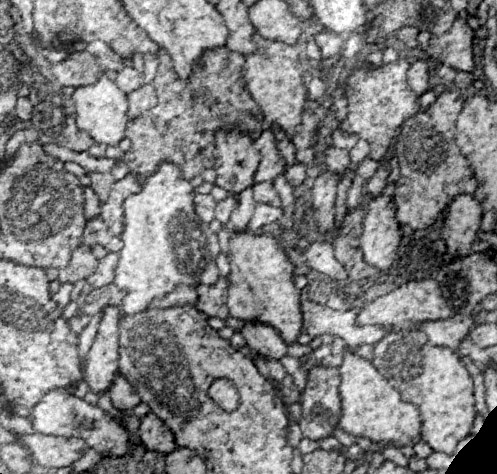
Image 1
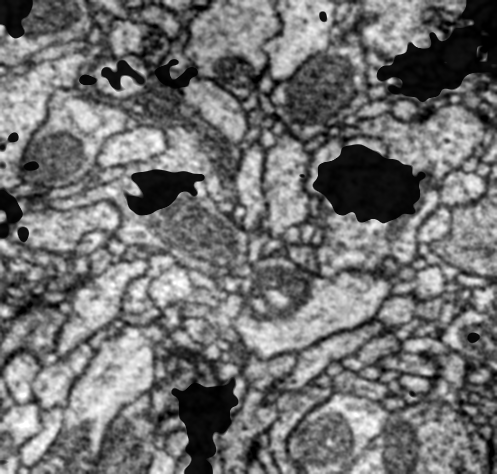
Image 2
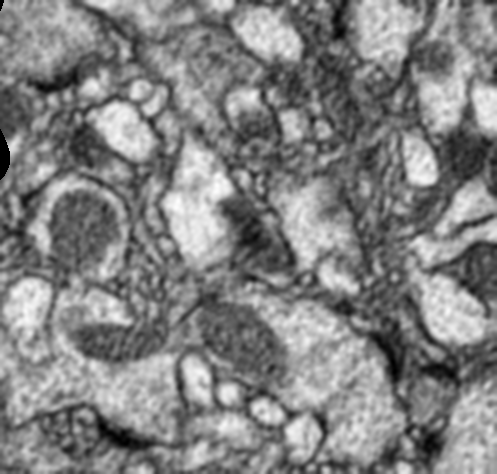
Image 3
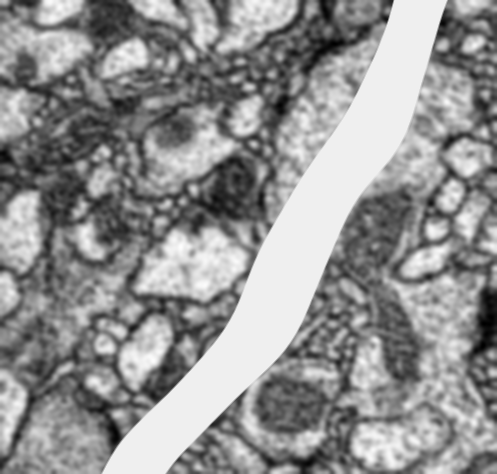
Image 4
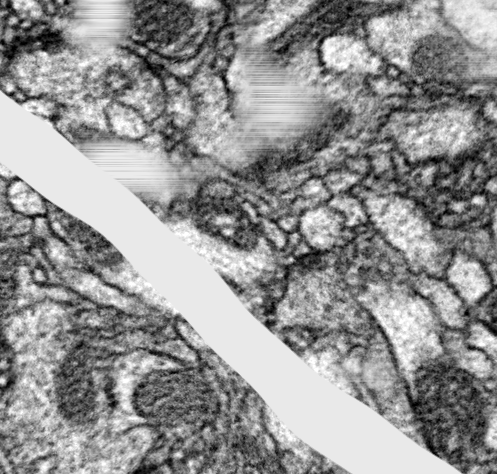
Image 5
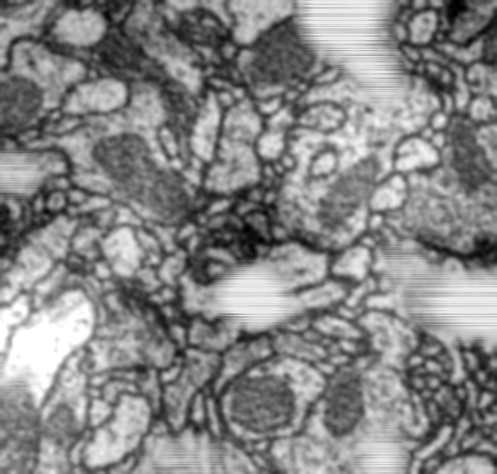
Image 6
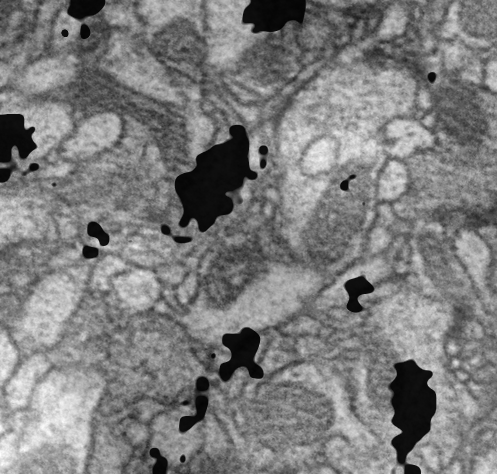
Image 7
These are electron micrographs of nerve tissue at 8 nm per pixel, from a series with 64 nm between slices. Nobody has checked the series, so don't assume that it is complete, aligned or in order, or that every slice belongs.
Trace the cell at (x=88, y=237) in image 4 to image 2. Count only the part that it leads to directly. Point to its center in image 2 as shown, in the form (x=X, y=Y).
(x=174, y=287)

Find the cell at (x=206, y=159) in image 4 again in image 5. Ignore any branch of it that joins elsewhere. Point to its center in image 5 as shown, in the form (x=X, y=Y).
(x=214, y=133)

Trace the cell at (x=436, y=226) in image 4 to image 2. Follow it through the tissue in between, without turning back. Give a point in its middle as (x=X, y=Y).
(x=399, y=310)

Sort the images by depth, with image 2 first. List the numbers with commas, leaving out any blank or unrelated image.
2, 6, 5, 7, 1, 3, 4

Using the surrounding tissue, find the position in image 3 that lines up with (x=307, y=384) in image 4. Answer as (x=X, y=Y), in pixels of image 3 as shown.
(x=98, y=246)

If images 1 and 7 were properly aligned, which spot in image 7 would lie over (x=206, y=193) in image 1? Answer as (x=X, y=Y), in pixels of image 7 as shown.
(x=174, y=297)

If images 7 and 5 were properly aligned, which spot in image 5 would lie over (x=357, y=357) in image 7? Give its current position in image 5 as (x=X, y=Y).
(x=98, y=357)

